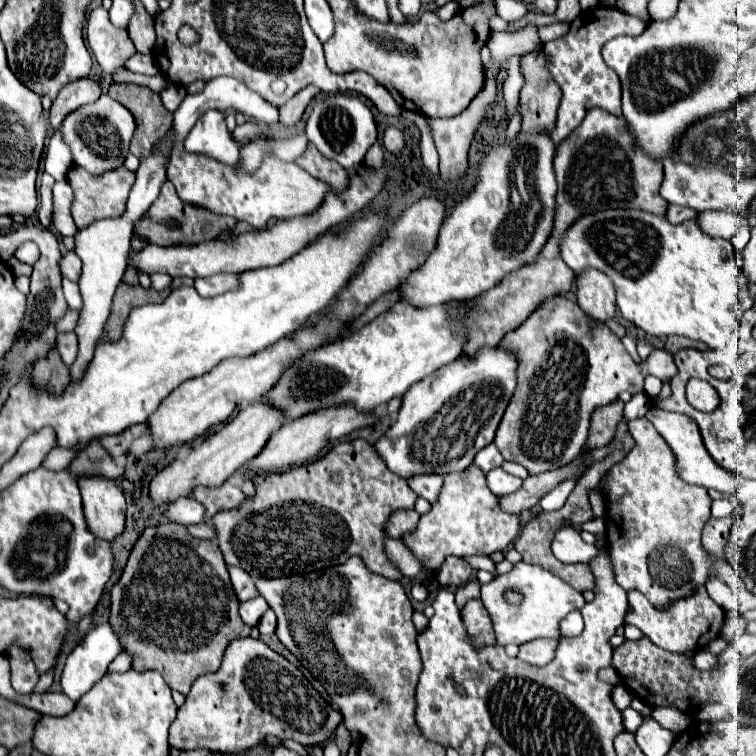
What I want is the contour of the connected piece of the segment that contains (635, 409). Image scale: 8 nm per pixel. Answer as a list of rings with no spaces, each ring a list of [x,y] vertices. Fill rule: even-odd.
[[[645,392],[635,394],[627,404],[625,404],[625,418],[633,420],[633,418],[641,418],[647,414],[647,408],[651,408],[651,400]]]

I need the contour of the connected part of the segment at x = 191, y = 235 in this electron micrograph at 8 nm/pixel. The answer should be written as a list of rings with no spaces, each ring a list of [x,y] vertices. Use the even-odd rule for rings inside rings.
[[[167,180],[161,188],[159,198],[153,202],[153,206],[143,214],[143,218],[135,224],[135,234],[143,236],[151,244],[157,246],[173,246],[173,244],[197,244],[197,242],[207,242],[215,240],[223,230],[223,226],[235,226],[235,218],[231,216],[215,216],[211,212],[203,212],[203,208],[183,204],[175,192],[175,186]]]

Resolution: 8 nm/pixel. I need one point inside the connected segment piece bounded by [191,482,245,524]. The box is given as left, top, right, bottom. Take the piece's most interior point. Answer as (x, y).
(224, 497)

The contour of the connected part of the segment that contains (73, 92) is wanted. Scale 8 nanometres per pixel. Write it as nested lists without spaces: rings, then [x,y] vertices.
[[[83,78],[77,82],[67,84],[67,88],[61,90],[61,94],[53,100],[50,108],[49,123],[52,128],[59,128],[63,118],[77,110],[79,106],[85,106],[89,102],[95,102],[101,96],[101,84],[95,78]]]

